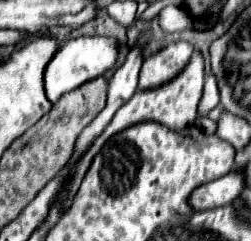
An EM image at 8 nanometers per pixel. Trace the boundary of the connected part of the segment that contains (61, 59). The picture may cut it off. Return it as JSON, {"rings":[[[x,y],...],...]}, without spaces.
{"rings":[[[79,36],[79,38],[67,38],[61,42],[59,50],[51,58],[51,62],[45,68],[45,92],[51,102],[57,102],[65,92],[81,86],[83,82],[101,76],[105,70],[109,70],[115,64],[117,58],[117,42],[113,38],[101,38],[101,36]]]}

